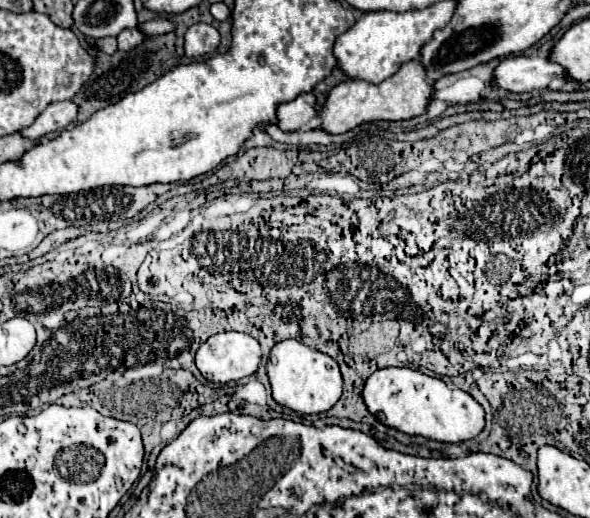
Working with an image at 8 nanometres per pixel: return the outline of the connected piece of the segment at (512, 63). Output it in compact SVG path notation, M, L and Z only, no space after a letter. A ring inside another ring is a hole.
M517 55L517 57L507 57L507 59L503 59L503 61L495 67L495 71L493 71L493 85L497 85L499 89L505 89L505 91L513 91L513 93L543 91L543 89L547 89L549 81L551 81L553 77L563 77L563 67L559 67L557 63L551 63L547 57L533 59L533 57Z

